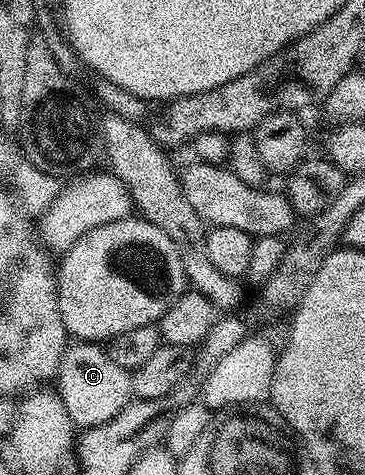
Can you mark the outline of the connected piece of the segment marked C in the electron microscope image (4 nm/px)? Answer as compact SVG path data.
M96 343L69 344L64 351L60 372L54 378L54 385L73 425L77 427L106 423L133 400L129 370L118 367L118 363L110 359L107 348Z

